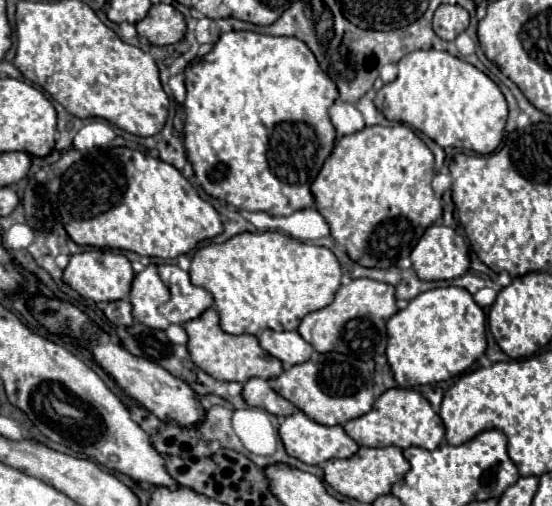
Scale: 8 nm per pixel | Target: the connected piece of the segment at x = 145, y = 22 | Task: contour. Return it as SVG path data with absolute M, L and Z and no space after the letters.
M156 3L150 7L148 15L136 23L136 29L138 35L148 39L152 45L172 45L184 37L186 21L172 5Z

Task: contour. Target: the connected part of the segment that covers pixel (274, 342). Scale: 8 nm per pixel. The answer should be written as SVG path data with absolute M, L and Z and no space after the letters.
M264 331L258 337L260 345L276 359L288 365L298 365L310 359L314 347L306 343L298 331Z

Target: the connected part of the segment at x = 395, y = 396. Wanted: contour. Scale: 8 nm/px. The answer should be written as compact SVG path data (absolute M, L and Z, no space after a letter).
M396 387L396 389L388 389L386 393L382 393L372 411L352 419L344 425L344 431L358 443L358 445L366 445L366 447L388 447L388 445L396 445L400 449L408 449L412 445L434 451L442 439L444 439L444 423L440 419L440 415L432 409L432 405L428 403L428 399L424 399L418 391L414 389L404 389L404 387Z

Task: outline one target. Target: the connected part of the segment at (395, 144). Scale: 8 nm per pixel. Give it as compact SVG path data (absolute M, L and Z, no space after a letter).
M403 123L382 127L372 125L344 135L336 141L330 157L324 161L316 181L312 183L314 207L330 225L330 235L336 243L348 249L352 261L364 267L390 267L398 259L408 257L422 233L442 217L442 203L430 183L434 177L434 155L426 143Z

